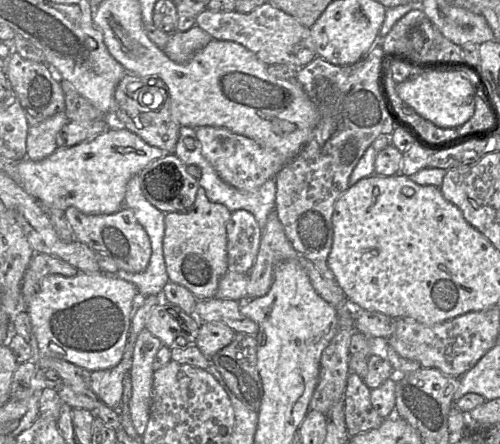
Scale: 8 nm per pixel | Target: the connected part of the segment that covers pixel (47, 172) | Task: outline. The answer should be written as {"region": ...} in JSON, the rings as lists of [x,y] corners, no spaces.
{"region":[[[113,126],[110,129],[106,130],[103,133],[97,134],[88,140],[85,140],[73,147],[68,148],[57,148],[50,156],[46,157],[45,159],[34,162],[25,158],[22,161],[16,163],[16,171],[19,175],[19,186],[31,197],[33,197],[42,207],[44,210],[49,209],[59,209],[65,211],[68,207],[75,207],[79,211],[84,214],[91,214],[91,215],[99,215],[99,214],[112,214],[119,211],[124,206],[124,198],[126,193],[126,187],[130,180],[130,178],[136,174],[139,174],[141,170],[143,170],[147,165],[151,162],[163,158],[167,156],[168,152],[162,150],[158,147],[154,147],[146,143],[142,138],[137,136],[136,134],[130,132],[126,128],[122,126]]]}

